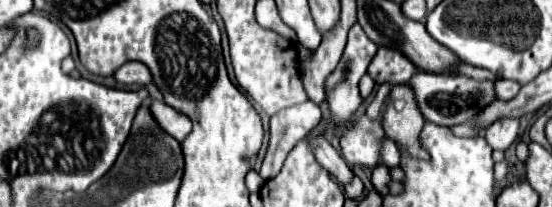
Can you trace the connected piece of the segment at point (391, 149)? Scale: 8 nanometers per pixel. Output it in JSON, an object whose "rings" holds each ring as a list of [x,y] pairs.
{"rings":[[[385,139],[385,145],[383,145],[383,149],[381,149],[383,153],[381,153],[381,163],[383,165],[389,165],[389,167],[397,167],[399,165],[399,161],[401,161],[401,153],[399,153],[399,149],[397,149],[397,145],[391,141],[391,139]]]}

